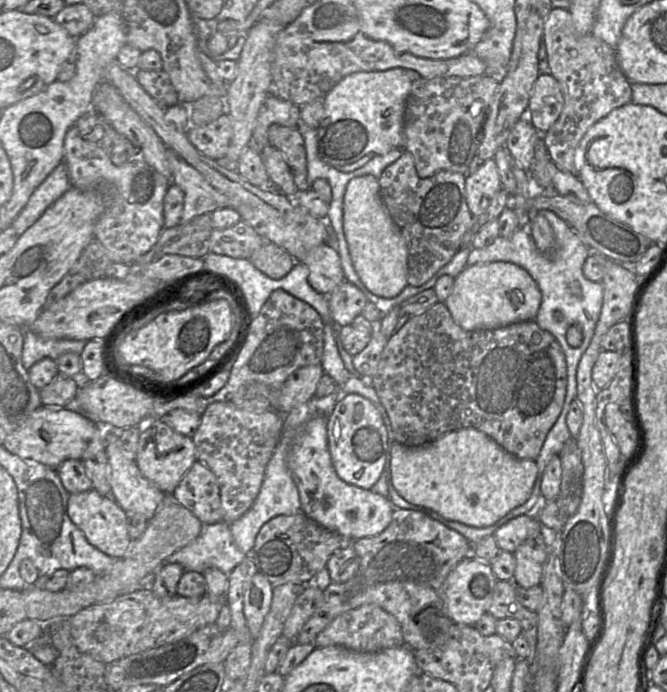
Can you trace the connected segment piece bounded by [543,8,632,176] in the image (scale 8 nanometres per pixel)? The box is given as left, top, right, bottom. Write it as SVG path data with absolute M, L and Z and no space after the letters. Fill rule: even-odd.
M551 9L544 24L543 40L550 74L559 83L564 96L562 112L543 134L543 140L556 167L577 176L574 158L580 140L593 124L632 101L631 82L620 69L614 48L593 34L579 36L576 33L568 9Z

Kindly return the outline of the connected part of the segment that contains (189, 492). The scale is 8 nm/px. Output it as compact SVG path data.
M201 461L193 463L175 488L173 497L203 524L223 522L217 478Z

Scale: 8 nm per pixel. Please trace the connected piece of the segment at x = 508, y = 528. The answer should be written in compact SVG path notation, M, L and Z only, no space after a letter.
M521 515L498 528L493 537L500 550L514 553L532 535L539 534L541 523L533 515Z

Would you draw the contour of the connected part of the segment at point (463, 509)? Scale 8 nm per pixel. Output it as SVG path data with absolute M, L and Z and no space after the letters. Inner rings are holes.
M460 428L420 446L405 446L395 441L391 448L390 473L394 488L407 502L429 508L447 520L481 528L494 525L528 500L538 468L536 461L511 455L485 433Z

